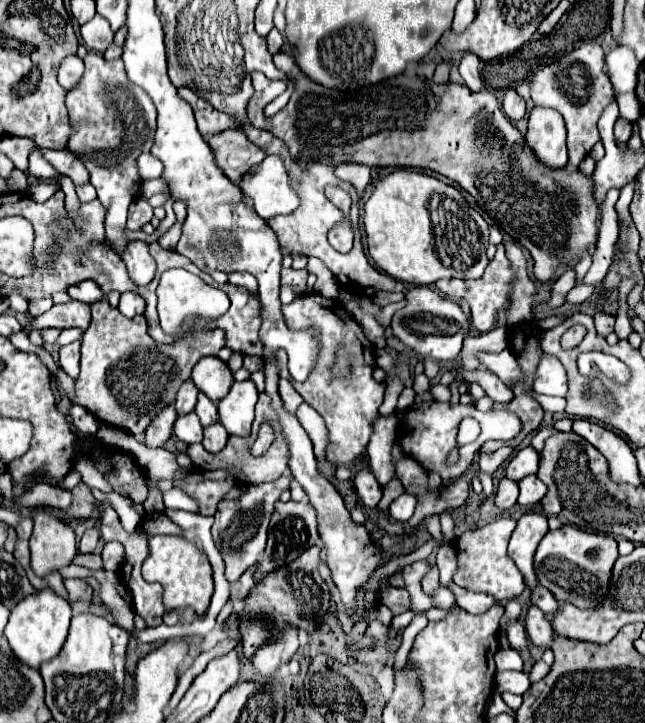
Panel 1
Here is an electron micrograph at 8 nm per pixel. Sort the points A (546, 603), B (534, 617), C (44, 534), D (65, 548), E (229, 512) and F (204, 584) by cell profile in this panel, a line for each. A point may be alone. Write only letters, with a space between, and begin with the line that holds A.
A
B
C D
E
F

